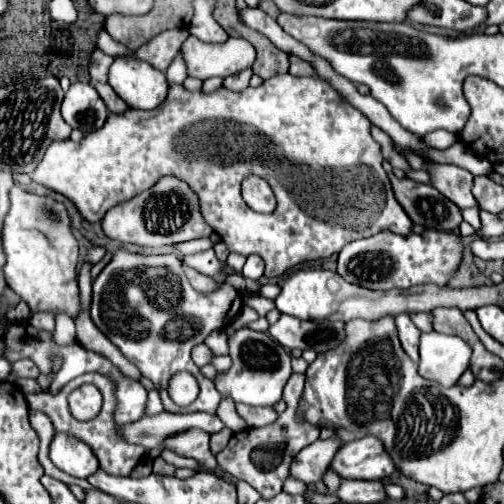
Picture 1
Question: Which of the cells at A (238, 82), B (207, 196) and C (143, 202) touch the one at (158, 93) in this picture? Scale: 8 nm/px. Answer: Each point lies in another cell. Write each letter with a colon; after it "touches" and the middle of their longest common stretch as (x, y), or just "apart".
A: apart
B: touches (155, 107)
C: apart

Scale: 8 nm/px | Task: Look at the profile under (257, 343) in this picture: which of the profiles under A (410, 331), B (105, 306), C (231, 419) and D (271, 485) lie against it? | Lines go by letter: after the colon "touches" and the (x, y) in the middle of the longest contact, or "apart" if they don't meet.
A: apart
B: touches (216, 388)
C: touches (230, 397)
D: touches (285, 385)

